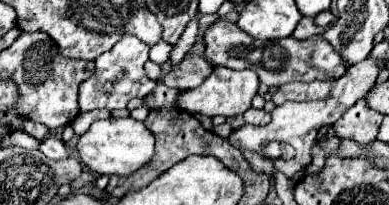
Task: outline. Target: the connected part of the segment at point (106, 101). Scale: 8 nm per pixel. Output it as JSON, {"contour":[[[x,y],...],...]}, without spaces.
{"contour":[[[122,36],[122,40],[116,42],[112,46],[112,50],[98,56],[94,60],[96,62],[94,74],[80,84],[80,96],[78,96],[80,112],[90,112],[94,108],[108,108],[108,110],[126,108],[126,104],[132,98],[144,98],[146,94],[150,94],[156,88],[156,82],[150,80],[144,72],[144,62],[148,60],[148,50],[150,50],[150,46],[144,44],[142,40],[138,40],[136,36]]]}

